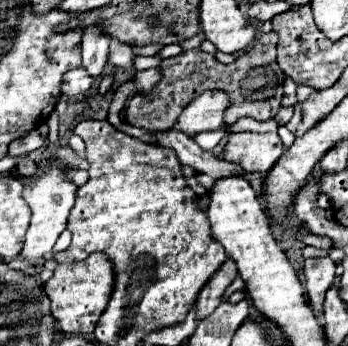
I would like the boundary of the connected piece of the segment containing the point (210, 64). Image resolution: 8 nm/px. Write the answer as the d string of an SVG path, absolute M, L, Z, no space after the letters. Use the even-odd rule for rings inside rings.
M269 32L259 36L253 46L239 54L231 64L221 64L211 54L205 54L201 50L185 50L177 56L165 58L159 66L161 80L153 86L153 92L149 96L135 94L129 100L129 104L125 106L125 120L145 130L167 130L167 126L175 124L175 118L179 118L183 108L209 88L223 88L231 94L231 106L225 112L225 124L233 124L243 116L251 116L261 122L271 120L281 108L281 84L285 80L285 74L281 74L281 68L275 60L275 46L277 36ZM245 92L273 92L273 96L267 100L245 100Z

